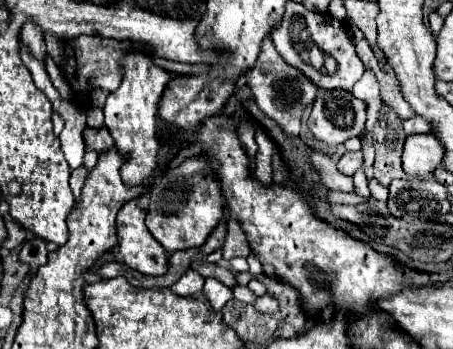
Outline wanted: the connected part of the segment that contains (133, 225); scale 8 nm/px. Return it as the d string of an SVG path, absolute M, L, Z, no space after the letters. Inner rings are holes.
M126 201L124 207L118 211L118 247L124 257L124 263L130 269L136 269L144 275L164 275L168 267L168 253L154 241L148 233L144 215L146 211L140 209L138 201Z

